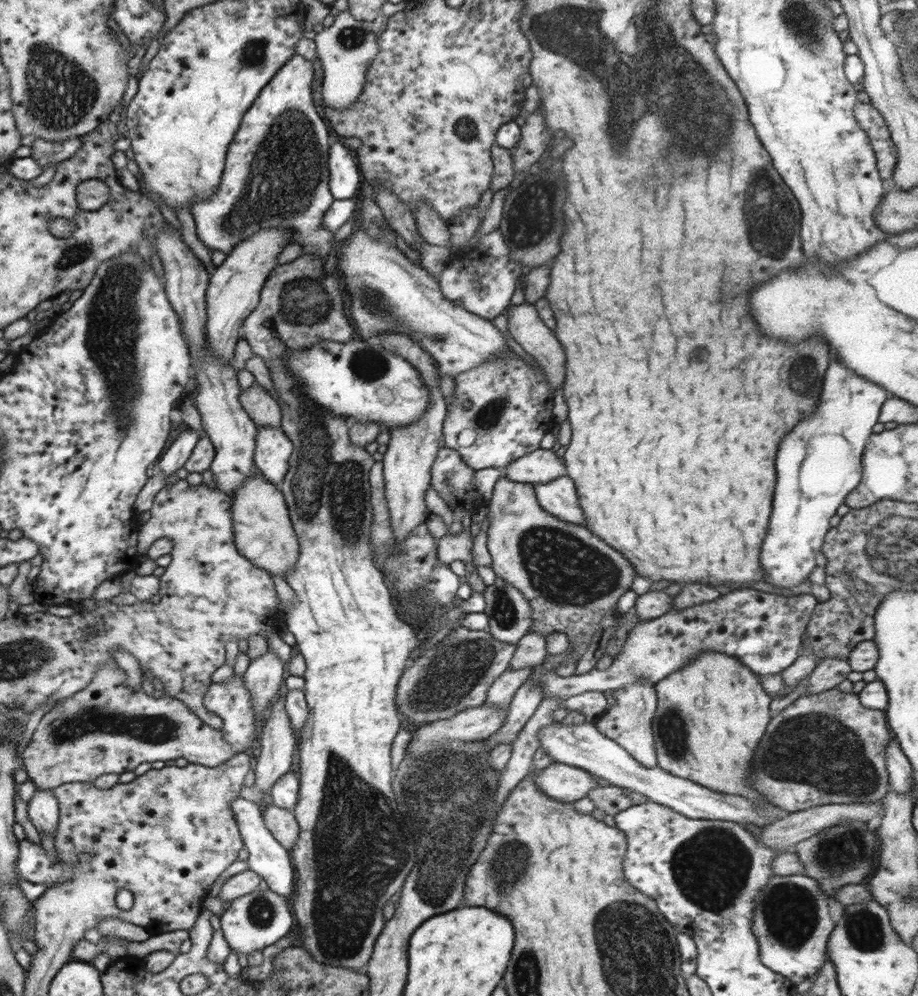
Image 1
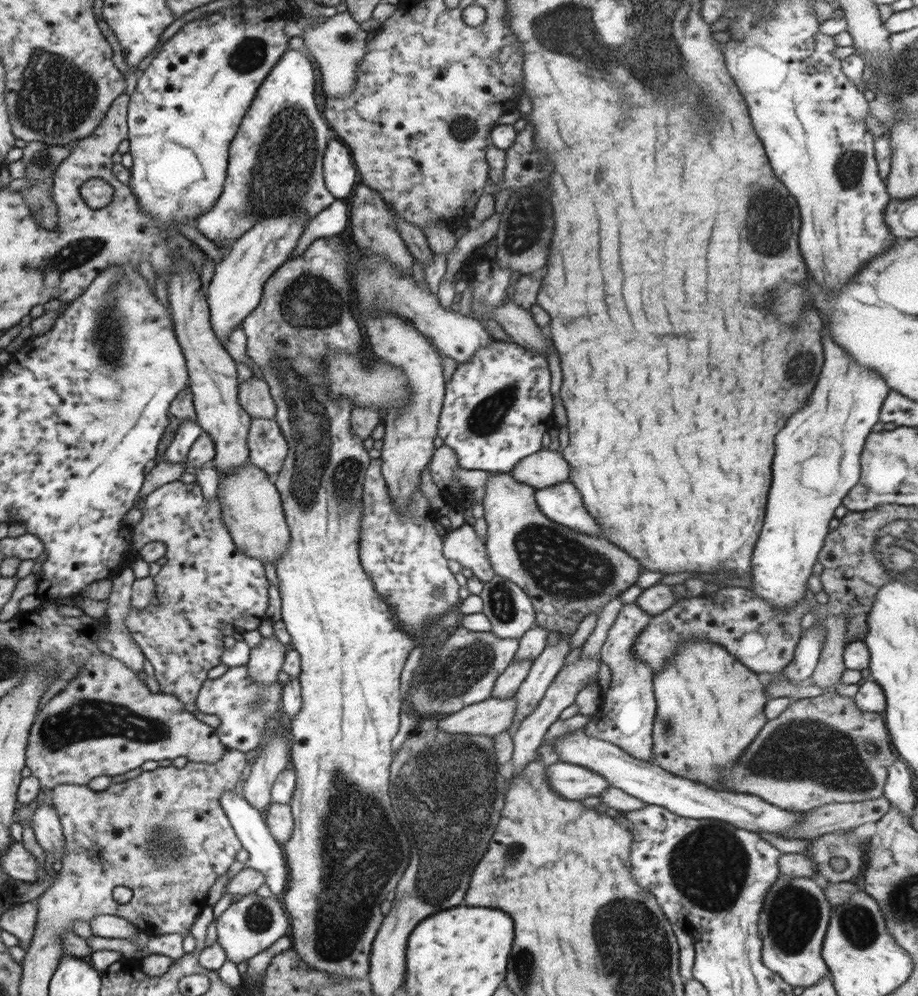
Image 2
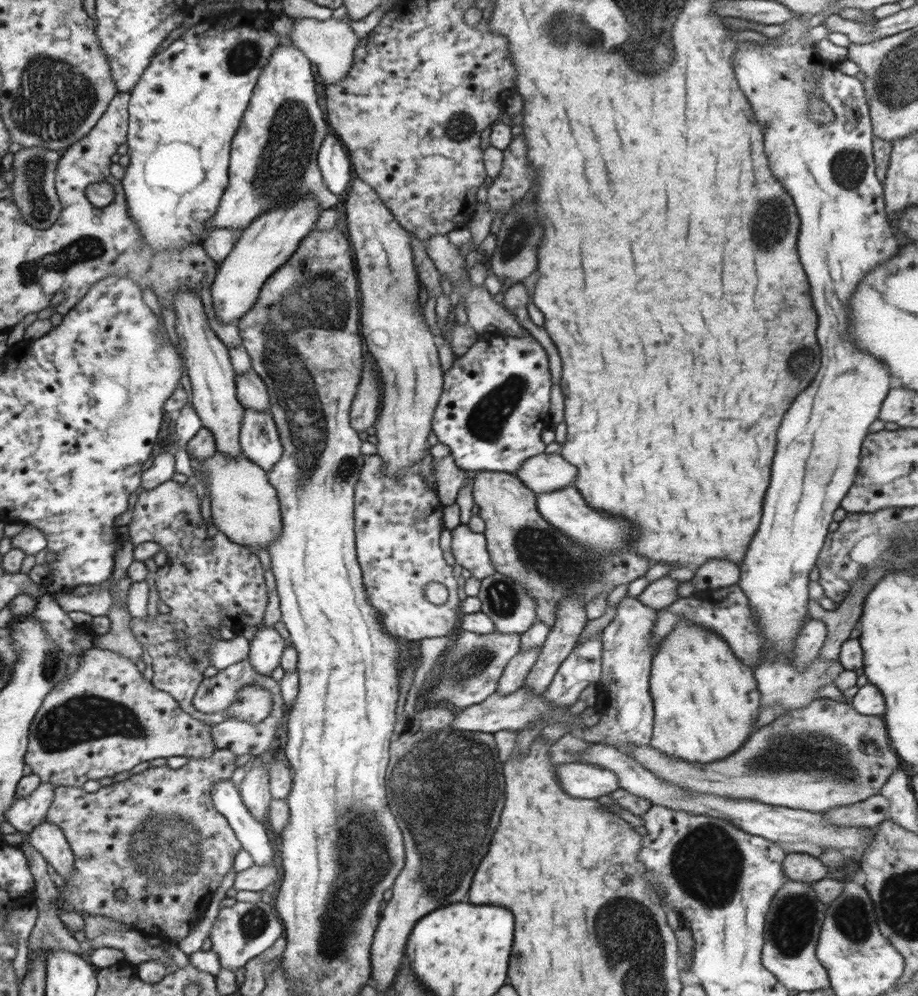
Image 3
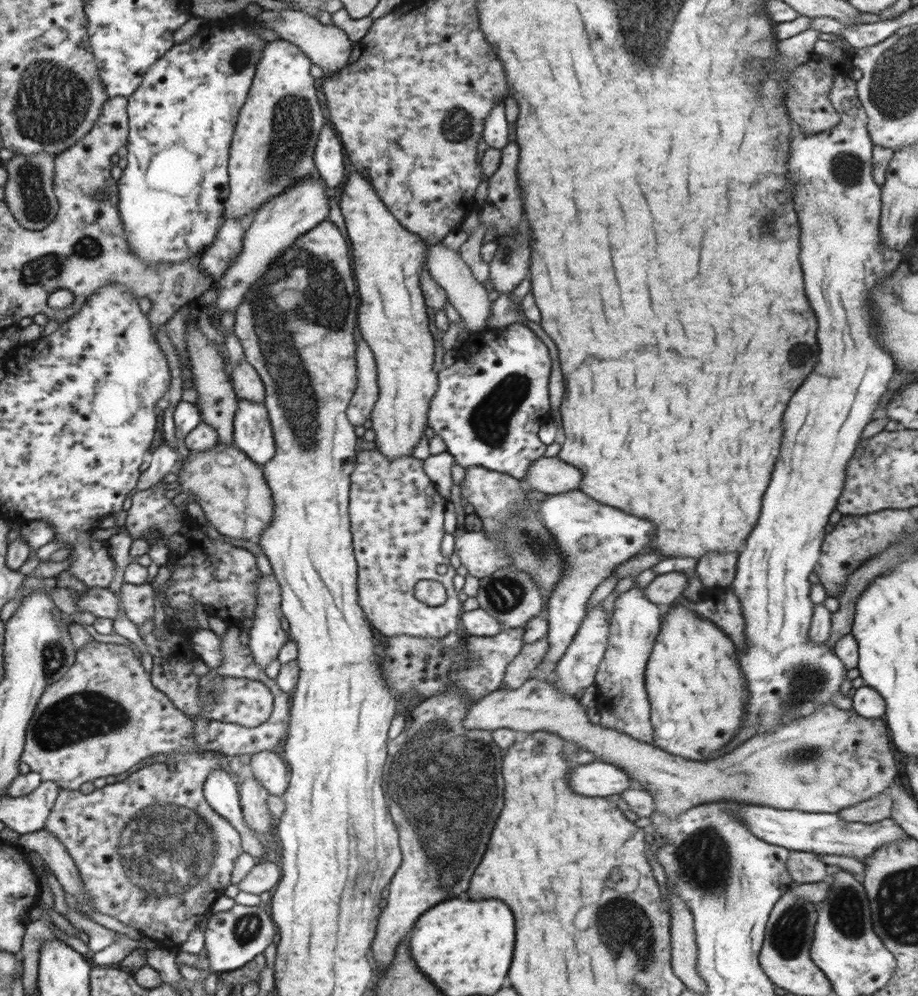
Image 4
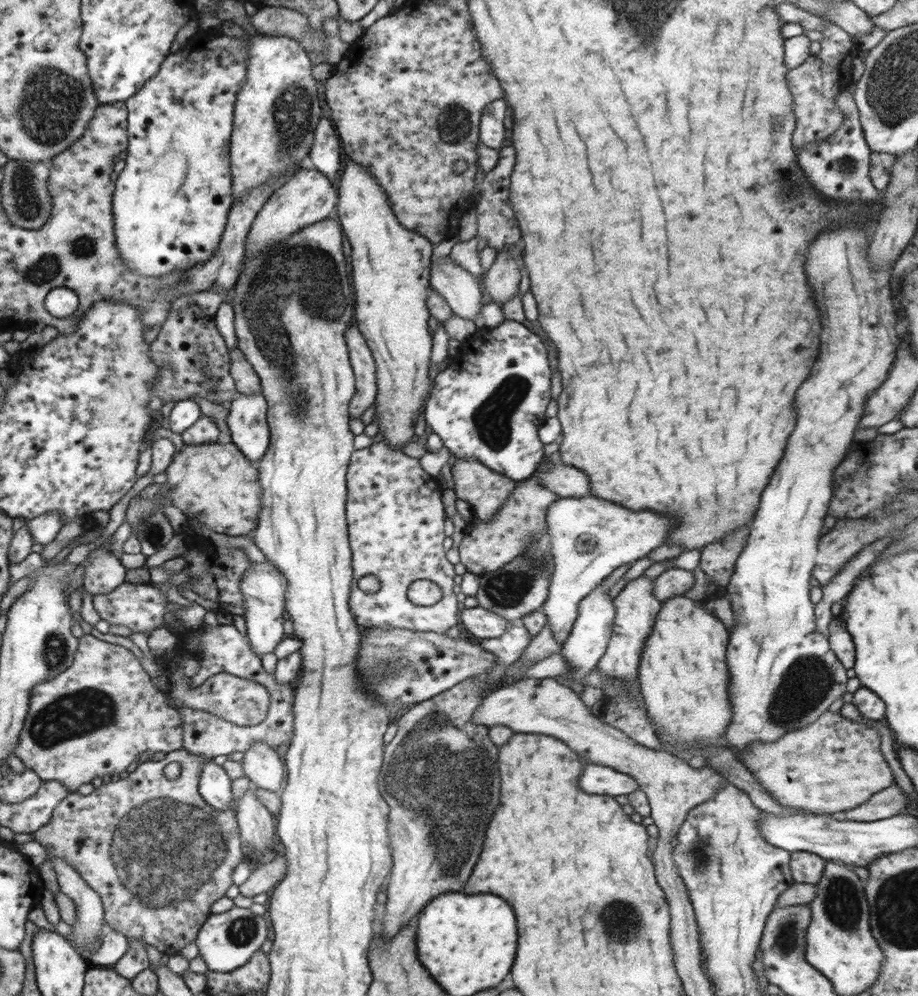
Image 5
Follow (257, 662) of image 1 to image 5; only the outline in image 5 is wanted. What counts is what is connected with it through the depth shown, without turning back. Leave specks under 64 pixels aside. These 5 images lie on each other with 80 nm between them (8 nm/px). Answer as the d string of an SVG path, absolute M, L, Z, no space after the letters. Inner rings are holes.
M266 560L254 563L247 568L248 572L242 576L241 588L243 594L243 608L246 622L247 637L252 650L261 658L262 655L272 654L277 644L286 636L283 622L286 611L286 580L278 572L278 568Z

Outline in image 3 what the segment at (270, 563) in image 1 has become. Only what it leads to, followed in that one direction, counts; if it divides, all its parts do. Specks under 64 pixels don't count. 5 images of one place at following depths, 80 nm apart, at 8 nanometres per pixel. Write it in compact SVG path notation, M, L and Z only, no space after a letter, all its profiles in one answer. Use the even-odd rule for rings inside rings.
M216 452L214 456L210 456L210 458L206 458L206 460L202 460L200 462L200 471L202 471L202 484L206 487L207 492L209 492L210 496L210 508L212 509L212 521L217 526L217 529L220 532L223 532L229 539L230 542L234 542L236 544L245 546L246 548L250 548L253 552L253 547L266 549L269 547L270 543L273 543L273 540L279 539L282 534L282 516L280 515L280 502L278 501L277 492L272 485L270 485L270 480L266 471L264 471L260 466L254 464L248 460L243 454L238 456L236 460L232 460L228 458L228 456L223 455L222 452Z

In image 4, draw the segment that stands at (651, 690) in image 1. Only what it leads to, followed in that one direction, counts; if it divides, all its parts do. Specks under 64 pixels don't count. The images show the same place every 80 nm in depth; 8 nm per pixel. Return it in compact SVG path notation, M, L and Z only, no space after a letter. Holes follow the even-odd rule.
M633 587L618 595L613 615L609 619L607 649L594 682L599 690L595 707L602 717L600 725L651 745L654 733L645 689L645 668L660 630L662 611L663 608L650 602L640 588Z

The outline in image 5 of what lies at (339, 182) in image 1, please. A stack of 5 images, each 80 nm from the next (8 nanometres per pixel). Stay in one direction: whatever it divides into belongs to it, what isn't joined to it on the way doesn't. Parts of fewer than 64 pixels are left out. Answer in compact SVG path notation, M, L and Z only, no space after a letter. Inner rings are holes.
M321 117L314 130L314 140L310 147L309 156L314 166L330 180L338 176L338 170L342 170L342 147L339 136L333 123L326 117Z

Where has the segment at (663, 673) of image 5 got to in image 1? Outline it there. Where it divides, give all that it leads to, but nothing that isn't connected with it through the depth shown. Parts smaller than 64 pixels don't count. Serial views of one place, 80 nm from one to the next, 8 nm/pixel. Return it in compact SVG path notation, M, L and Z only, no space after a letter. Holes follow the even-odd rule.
M704 651L680 670L659 680L653 687L657 692L657 707L651 722L657 765L660 768L671 775L693 780L710 790L753 800L757 807L771 804L749 784L754 751L757 751L758 743L773 716L770 711L772 696L763 689L759 675L737 658L723 652Z

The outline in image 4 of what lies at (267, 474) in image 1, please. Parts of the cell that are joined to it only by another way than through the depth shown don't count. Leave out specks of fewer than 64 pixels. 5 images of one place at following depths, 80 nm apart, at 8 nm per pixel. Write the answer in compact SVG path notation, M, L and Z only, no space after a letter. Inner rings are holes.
M238 399L233 425L235 447L255 464L264 466L276 456L276 443L264 402Z

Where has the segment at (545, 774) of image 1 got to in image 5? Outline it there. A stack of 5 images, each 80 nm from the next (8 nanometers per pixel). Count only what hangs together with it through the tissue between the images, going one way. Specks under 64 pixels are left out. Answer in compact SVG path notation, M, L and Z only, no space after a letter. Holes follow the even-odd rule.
M587 762L579 778L580 788L587 793L626 796L639 790L636 779L608 766Z

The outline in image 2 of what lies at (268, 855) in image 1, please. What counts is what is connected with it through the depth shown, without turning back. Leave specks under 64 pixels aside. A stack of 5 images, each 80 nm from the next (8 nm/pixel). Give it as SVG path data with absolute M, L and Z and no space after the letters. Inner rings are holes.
M235 790L224 791L219 799L232 828L240 839L242 848L248 851L249 858L245 868L259 870L264 874L265 883L273 894L277 897L282 896L288 880L287 864L279 842L270 834L268 825L261 817L264 812L256 810L242 795L236 794Z

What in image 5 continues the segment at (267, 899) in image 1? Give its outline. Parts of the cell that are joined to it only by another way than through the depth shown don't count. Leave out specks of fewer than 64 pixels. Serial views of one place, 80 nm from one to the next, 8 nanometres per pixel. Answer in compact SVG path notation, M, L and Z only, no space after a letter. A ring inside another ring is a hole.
M234 905L226 912L211 913L202 924L195 940L208 971L221 973L244 967L267 939L268 926L262 915L255 914L250 908Z

